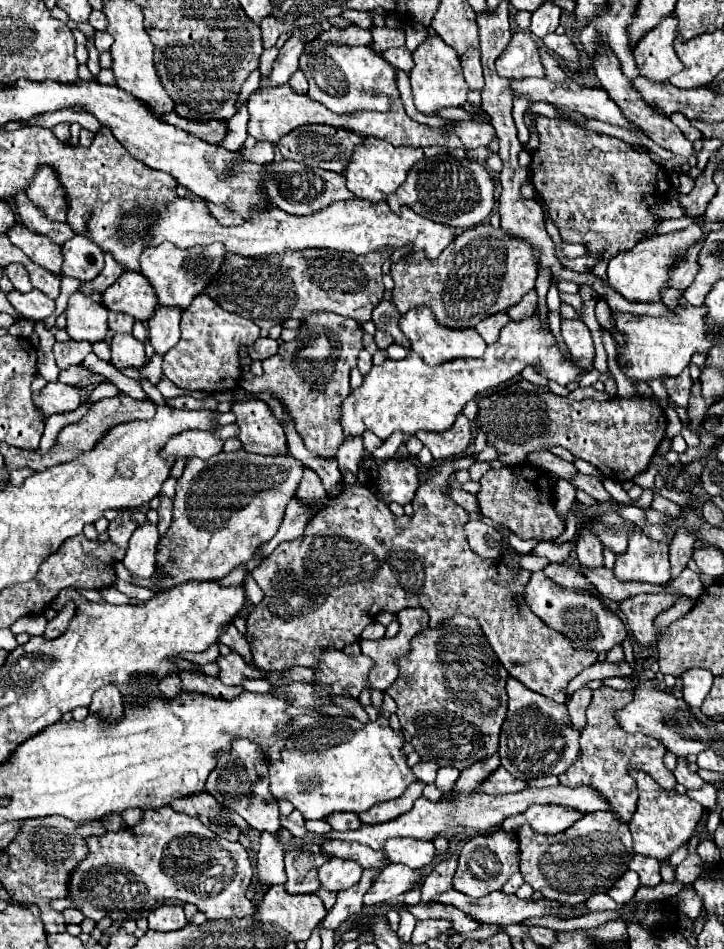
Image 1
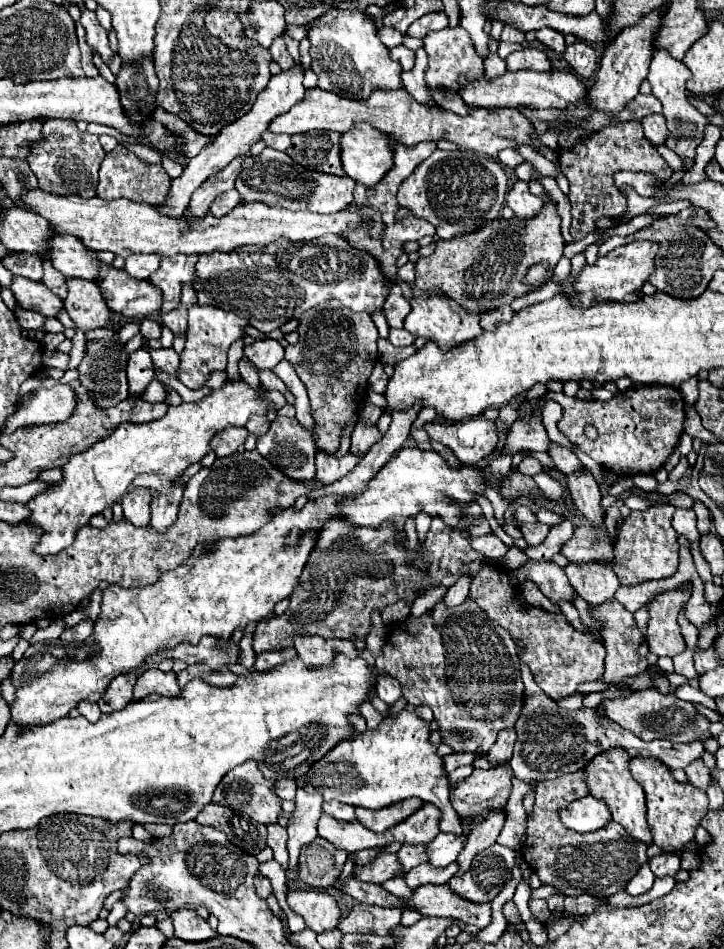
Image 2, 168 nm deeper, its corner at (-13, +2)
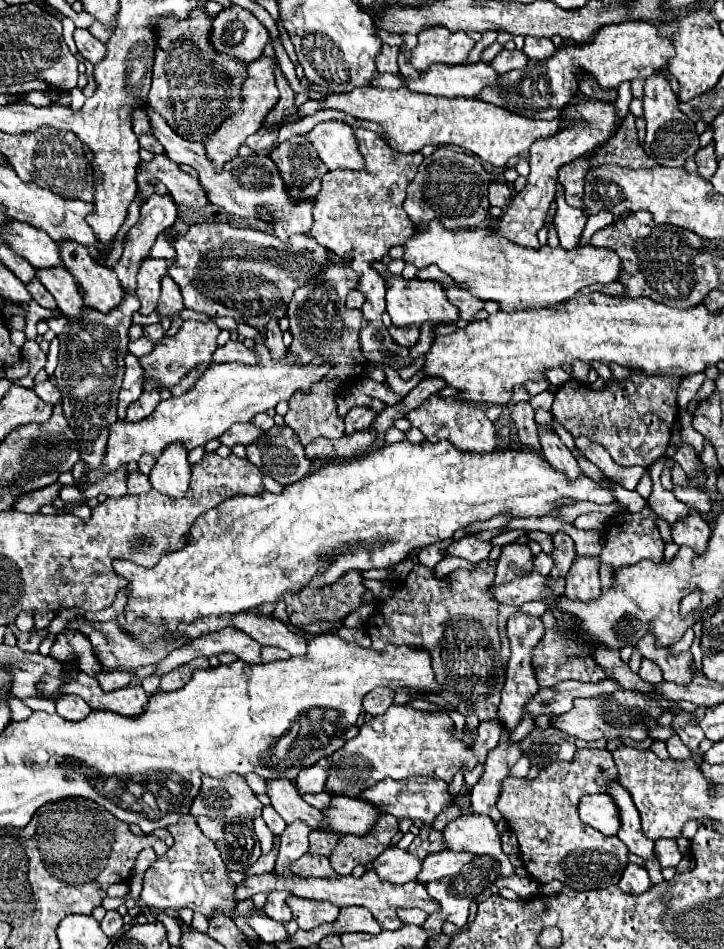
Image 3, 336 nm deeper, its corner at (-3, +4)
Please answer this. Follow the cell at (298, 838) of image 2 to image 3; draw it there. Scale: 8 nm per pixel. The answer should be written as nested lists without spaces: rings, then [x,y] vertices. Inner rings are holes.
[[[326,757],[326,759],[320,759],[316,765],[302,769],[298,779],[296,779],[298,789],[300,791],[308,791],[308,793],[322,791],[324,785],[326,785],[326,777],[328,777],[330,767],[332,767],[332,759]]]

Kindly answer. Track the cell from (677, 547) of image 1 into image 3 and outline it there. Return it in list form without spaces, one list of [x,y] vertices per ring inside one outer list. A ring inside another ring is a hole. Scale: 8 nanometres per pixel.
[[[644,635],[640,639],[640,643],[636,645],[636,649],[662,669],[664,681],[672,681],[672,683],[678,683],[678,685],[688,685],[694,677],[692,653],[686,651],[686,653],[680,653],[680,655],[672,657],[668,649],[658,649],[654,643],[656,643],[656,639],[652,639],[652,635]]]

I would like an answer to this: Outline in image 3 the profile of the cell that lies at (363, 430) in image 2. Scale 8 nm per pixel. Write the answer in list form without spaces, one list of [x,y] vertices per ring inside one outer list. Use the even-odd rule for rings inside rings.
[[[352,407],[344,419],[346,423],[346,433],[350,435],[352,431],[362,431],[368,429],[372,425],[372,421],[376,419],[376,411],[370,407]]]

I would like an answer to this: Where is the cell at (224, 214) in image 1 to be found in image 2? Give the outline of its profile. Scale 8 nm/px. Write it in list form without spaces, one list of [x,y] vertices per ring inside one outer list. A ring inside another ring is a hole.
[[[232,189],[232,191],[226,191],[214,199],[214,203],[210,205],[210,213],[214,213],[214,217],[224,217],[230,209],[234,209],[240,203],[242,203],[240,193],[236,189]]]

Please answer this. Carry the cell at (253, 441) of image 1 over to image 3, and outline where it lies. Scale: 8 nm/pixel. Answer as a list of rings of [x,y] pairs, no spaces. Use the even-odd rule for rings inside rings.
[[[282,427],[280,435],[270,437],[266,433],[260,443],[252,443],[246,447],[248,461],[254,463],[262,475],[276,479],[280,485],[290,485],[300,481],[306,473],[310,473],[310,459],[304,453],[298,435],[290,427]]]

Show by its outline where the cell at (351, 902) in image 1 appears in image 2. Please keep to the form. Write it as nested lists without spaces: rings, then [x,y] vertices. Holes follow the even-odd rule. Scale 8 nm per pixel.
[[[402,845],[400,851],[396,853],[396,857],[400,861],[400,869],[402,871],[410,871],[412,867],[416,867],[416,865],[426,861],[424,845]]]

